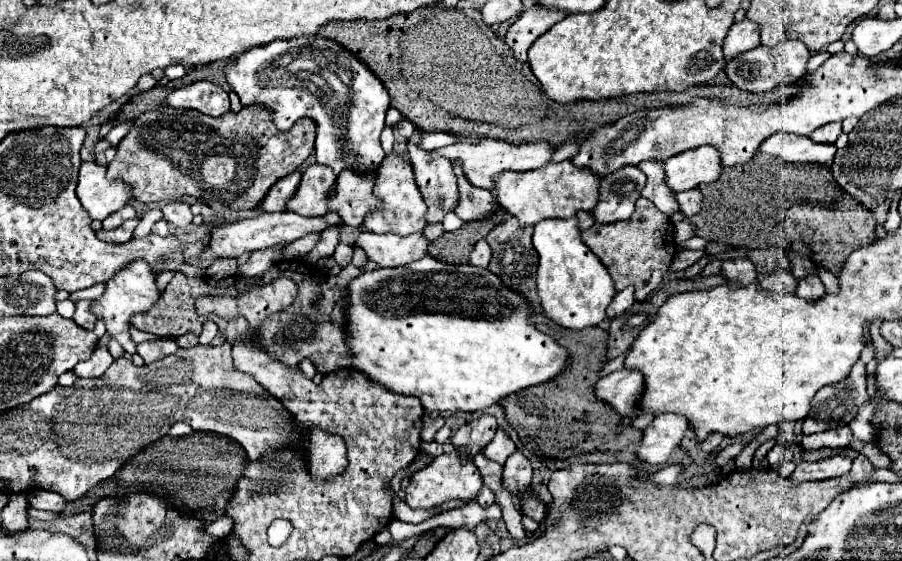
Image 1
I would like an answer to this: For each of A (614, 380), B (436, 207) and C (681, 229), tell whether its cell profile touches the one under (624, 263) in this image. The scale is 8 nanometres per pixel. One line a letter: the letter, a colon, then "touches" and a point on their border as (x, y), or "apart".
A: apart
B: apart
C: touches (674, 236)

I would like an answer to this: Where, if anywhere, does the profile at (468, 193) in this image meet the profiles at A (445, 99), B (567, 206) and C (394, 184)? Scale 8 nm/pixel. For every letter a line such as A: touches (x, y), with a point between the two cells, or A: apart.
A: apart
B: touches (495, 200)
C: apart

